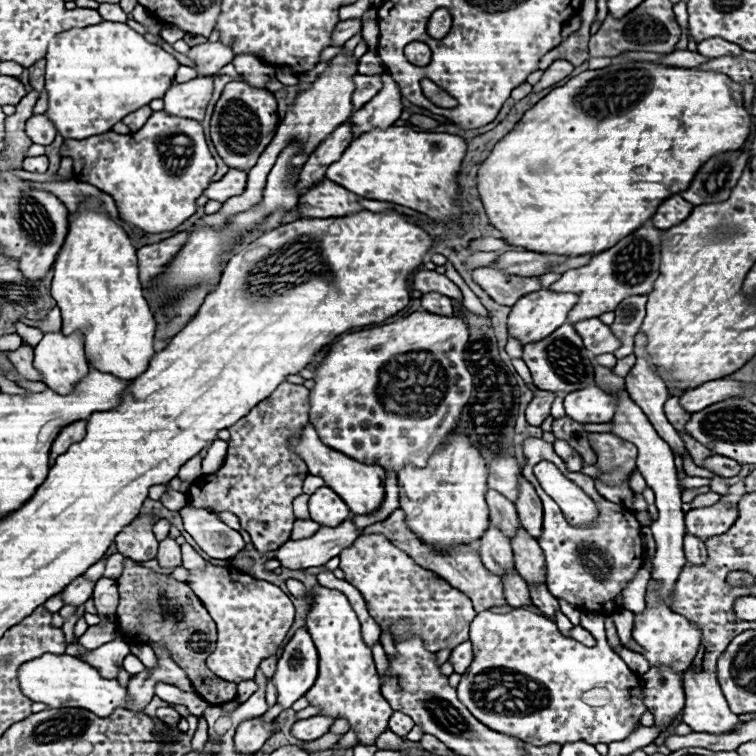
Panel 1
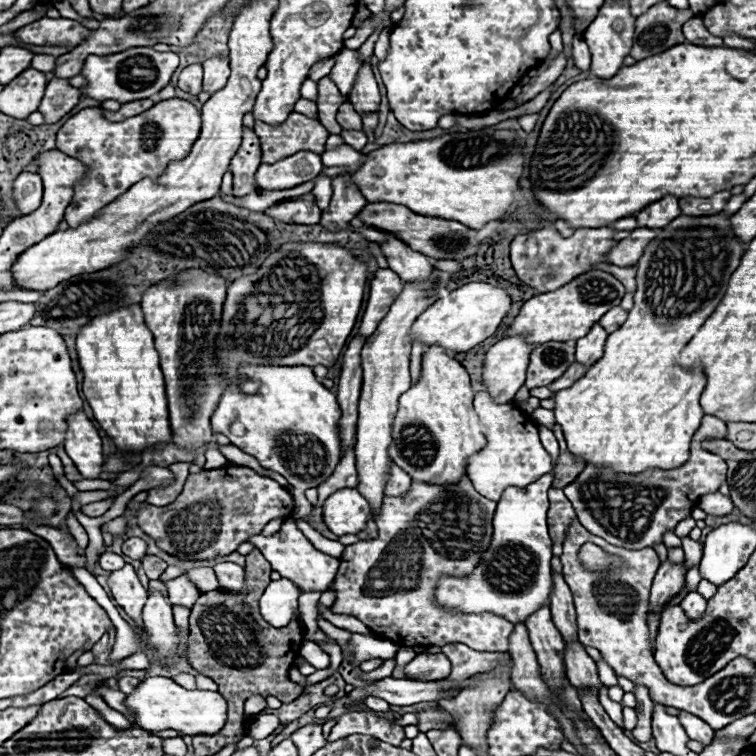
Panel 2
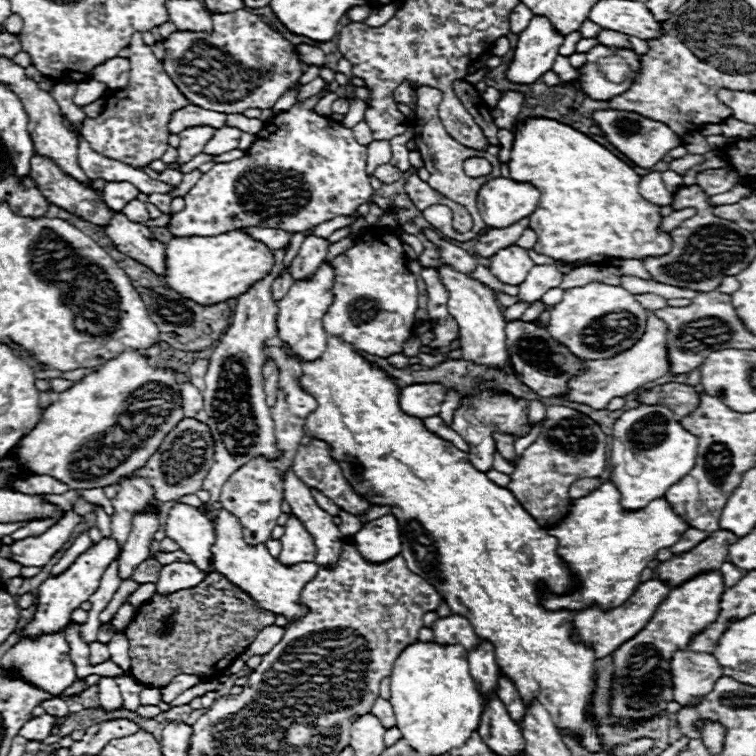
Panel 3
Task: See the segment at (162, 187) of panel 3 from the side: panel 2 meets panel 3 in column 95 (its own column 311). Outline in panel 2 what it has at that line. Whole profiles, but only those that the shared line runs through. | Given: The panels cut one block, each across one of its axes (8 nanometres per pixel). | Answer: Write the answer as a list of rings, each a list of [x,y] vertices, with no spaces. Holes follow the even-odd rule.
[[[310,150],[286,156],[276,164],[260,164],[254,180],[262,190],[286,190],[316,178],[322,172],[322,160]]]

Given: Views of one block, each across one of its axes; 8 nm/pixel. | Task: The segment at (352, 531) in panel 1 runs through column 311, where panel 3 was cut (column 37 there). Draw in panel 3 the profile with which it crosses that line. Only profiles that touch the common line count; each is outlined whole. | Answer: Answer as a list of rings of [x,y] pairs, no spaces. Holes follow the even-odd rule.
[[[68,512],[60,524],[52,526],[42,536],[30,536],[24,540],[16,540],[10,546],[10,560],[18,562],[20,566],[46,566],[50,558],[62,548],[62,544],[70,538],[72,528],[78,524],[78,514]]]

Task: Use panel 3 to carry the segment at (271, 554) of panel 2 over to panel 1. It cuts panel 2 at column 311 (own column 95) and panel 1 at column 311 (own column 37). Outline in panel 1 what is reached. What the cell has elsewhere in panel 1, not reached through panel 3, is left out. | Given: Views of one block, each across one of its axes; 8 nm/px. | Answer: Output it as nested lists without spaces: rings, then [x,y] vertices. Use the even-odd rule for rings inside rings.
[[[320,586],[312,590],[310,600],[306,628],[318,648],[320,662],[318,678],[304,696],[310,706],[320,708],[320,716],[348,720],[350,730],[354,730],[358,736],[358,744],[372,746],[386,730],[386,718],[390,718],[394,712],[380,694],[380,676],[376,672],[372,650],[362,640],[360,622],[342,592]]]

